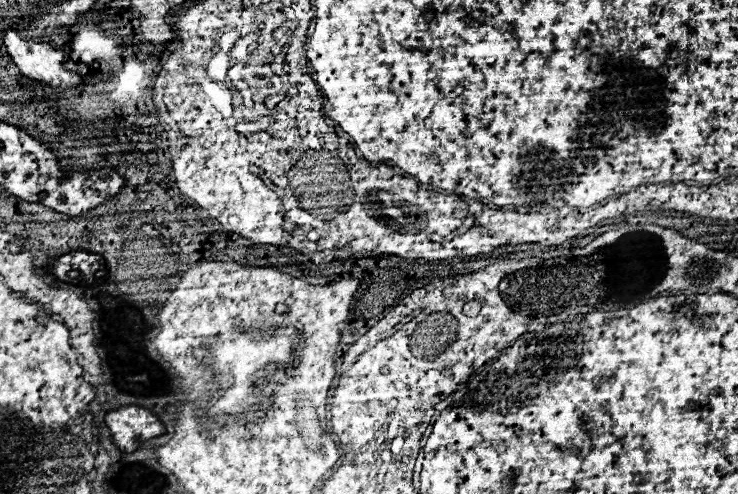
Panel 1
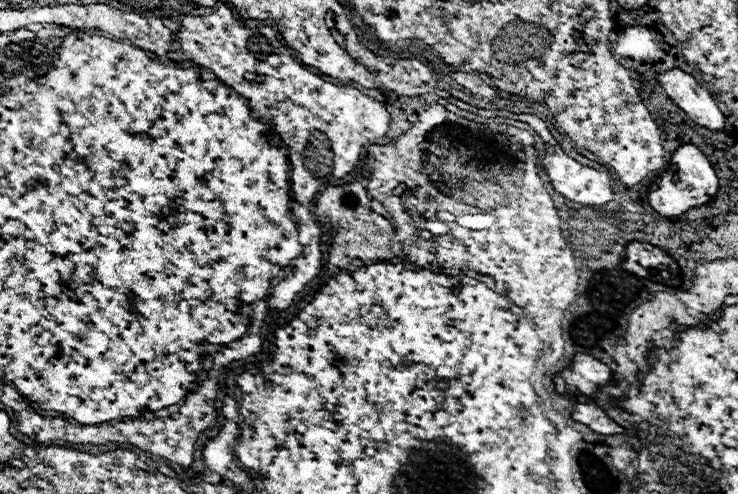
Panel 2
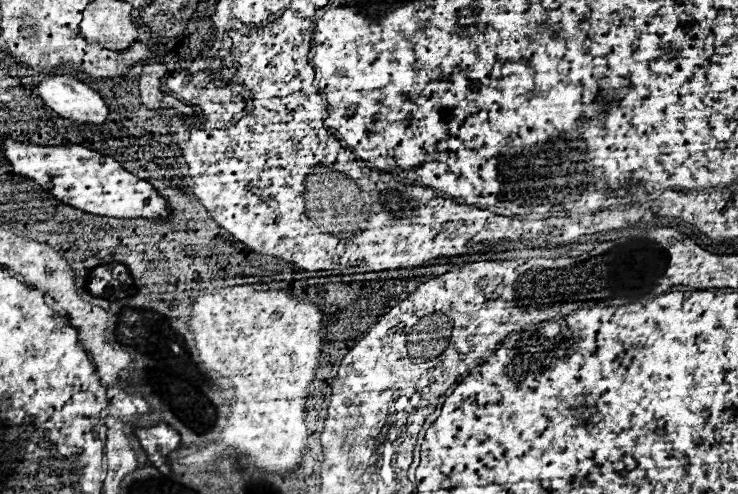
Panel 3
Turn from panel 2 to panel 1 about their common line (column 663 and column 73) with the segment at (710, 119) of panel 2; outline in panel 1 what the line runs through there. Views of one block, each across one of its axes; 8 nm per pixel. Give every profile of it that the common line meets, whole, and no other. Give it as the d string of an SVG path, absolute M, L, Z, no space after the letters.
M8 26L4 30L4 44L14 64L22 70L24 76L50 84L58 92L64 92L82 84L80 74L74 74L62 68L64 52L56 50L50 42L26 40L18 34L16 28Z

